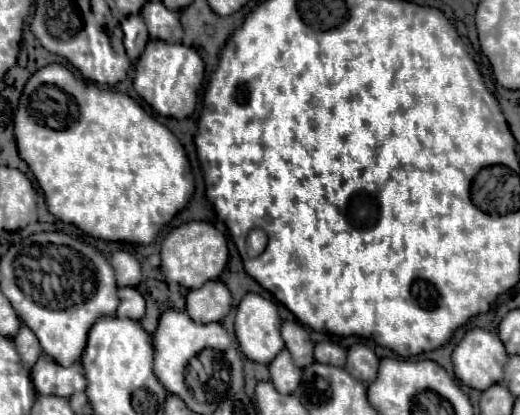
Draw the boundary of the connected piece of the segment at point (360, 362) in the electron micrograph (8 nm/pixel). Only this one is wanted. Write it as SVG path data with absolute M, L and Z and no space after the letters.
M353 345L347 353L347 365L345 369L357 377L363 383L371 383L377 377L377 367L379 367L379 357L371 347L365 345Z

